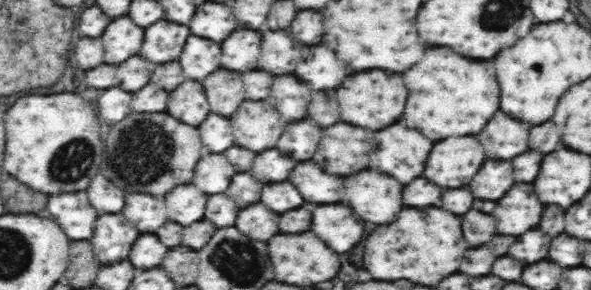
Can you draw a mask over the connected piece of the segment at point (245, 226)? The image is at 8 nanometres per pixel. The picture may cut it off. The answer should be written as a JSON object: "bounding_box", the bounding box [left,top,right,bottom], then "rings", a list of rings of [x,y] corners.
{"bounding_box":[236,203,280,241],"rings":[[[256,203],[238,213],[236,227],[252,239],[268,241],[270,237],[274,237],[278,233],[278,221],[280,221],[280,215],[272,213],[262,203]]]}

